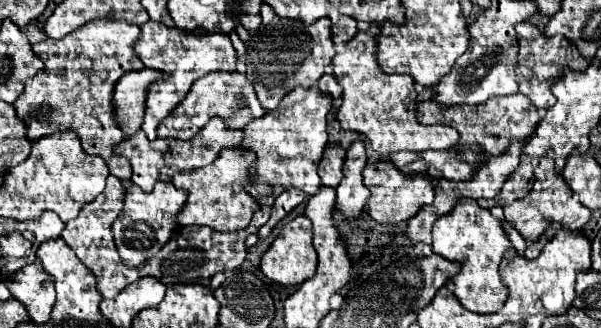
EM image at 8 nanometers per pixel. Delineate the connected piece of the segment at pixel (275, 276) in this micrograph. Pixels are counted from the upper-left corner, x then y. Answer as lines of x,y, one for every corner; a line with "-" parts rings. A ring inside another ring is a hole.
298,215
292,221
288,221
284,225
284,229
280,231
280,235
272,241
270,249
262,255
260,261
260,271
274,283
280,283
284,287
290,285
300,285
306,279
310,279
316,273
316,251
312,245
312,227
306,215

